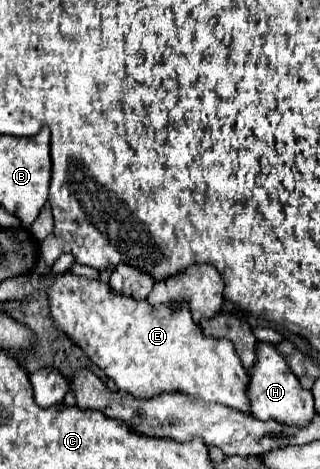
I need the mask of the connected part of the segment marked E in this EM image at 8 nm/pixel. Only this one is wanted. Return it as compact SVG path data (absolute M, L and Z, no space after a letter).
M64 271L62 275L56 275L48 287L48 305L54 325L64 331L68 339L72 339L88 355L88 359L116 383L120 391L128 391L136 397L154 397L162 391L182 391L210 403L222 403L250 413L250 401L244 393L248 385L248 373L242 367L232 343L228 339L206 337L202 327L194 323L186 303L150 307L146 299L134 299L126 293L116 293L100 279L86 279Z

